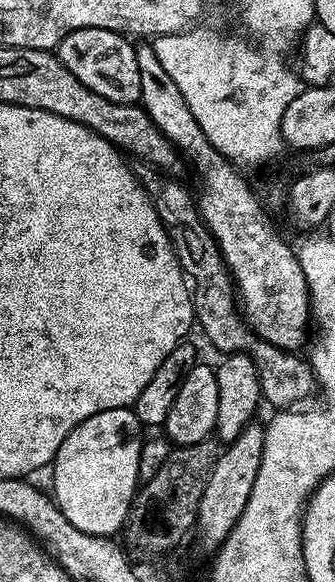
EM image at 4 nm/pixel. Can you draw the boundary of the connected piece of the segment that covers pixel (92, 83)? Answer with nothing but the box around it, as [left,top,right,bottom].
[56,28,141,104]

